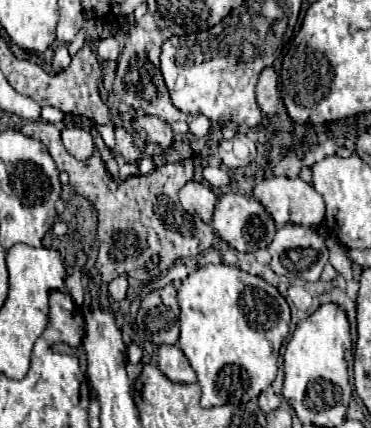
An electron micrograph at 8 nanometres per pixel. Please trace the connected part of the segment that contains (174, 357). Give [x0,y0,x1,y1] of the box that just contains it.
[157,345,195,383]

